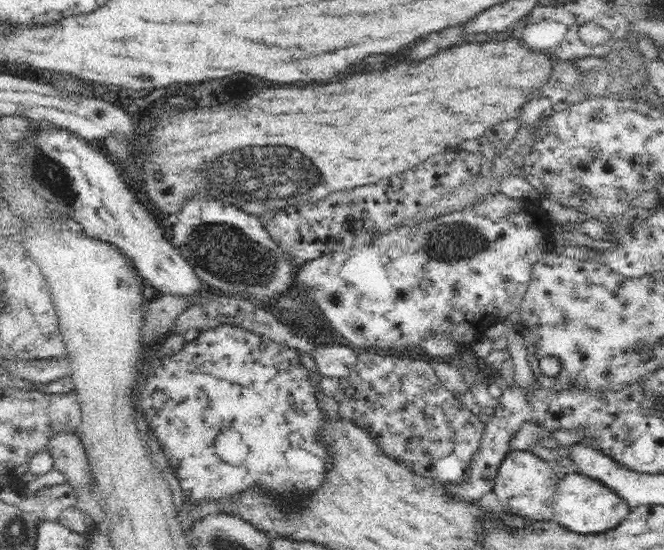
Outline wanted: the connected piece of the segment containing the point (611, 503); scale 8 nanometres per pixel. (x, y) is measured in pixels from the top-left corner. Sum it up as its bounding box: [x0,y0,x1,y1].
[554,471,632,532]

